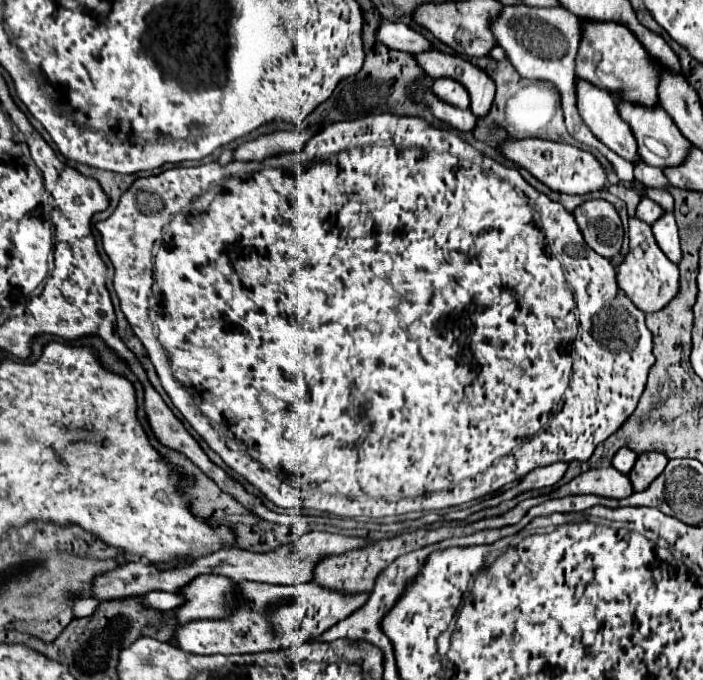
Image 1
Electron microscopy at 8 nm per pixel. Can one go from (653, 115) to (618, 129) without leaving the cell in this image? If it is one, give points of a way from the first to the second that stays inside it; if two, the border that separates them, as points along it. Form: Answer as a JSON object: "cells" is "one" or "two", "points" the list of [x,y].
{"cells":"two","points":[[617,99],[616,108],[618,109],[618,114],[626,121],[626,124],[630,125],[634,133],[639,157]]}

